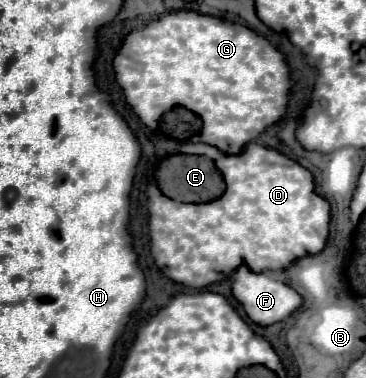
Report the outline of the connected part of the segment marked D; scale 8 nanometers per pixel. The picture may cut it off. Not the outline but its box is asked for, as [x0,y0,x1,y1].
[147,143,331,289]

